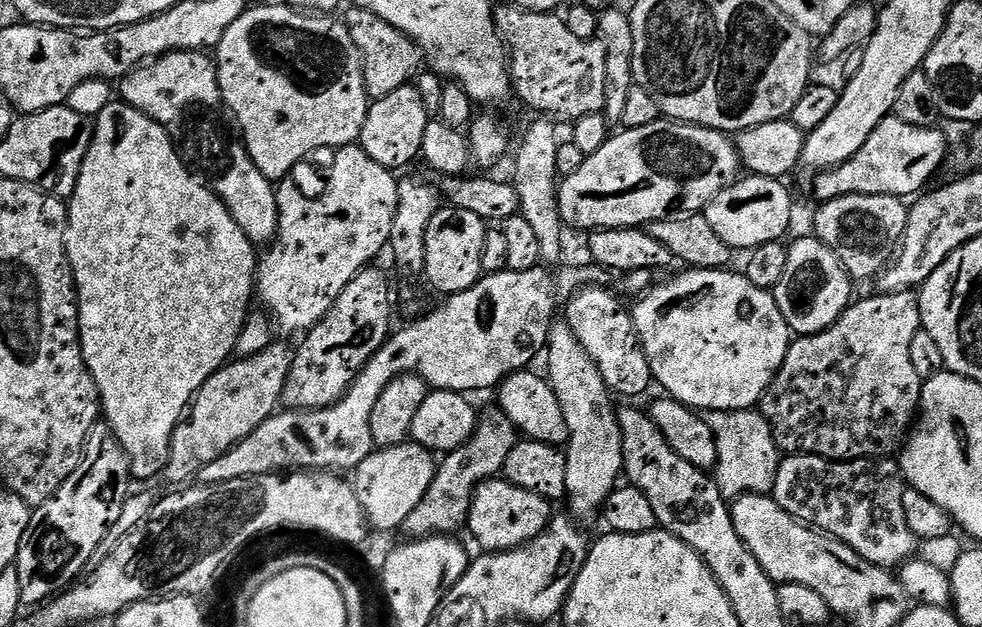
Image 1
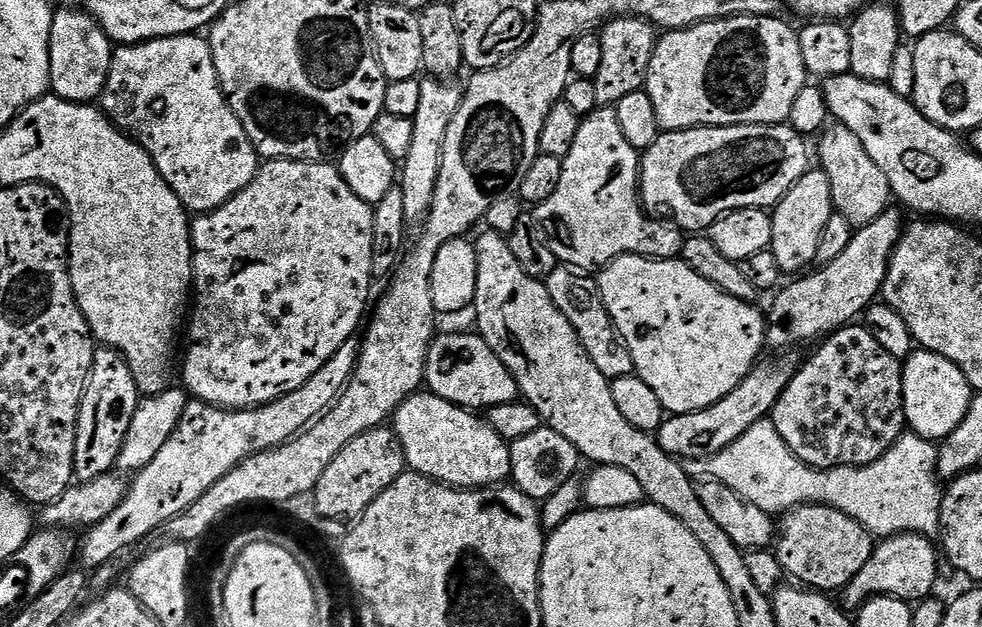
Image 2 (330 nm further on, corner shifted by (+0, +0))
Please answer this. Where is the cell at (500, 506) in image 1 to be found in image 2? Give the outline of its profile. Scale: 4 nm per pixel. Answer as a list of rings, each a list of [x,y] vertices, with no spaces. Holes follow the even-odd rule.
[[[427,390],[416,392],[402,406],[398,406],[394,417],[394,431],[402,442],[404,453],[408,458],[408,468],[422,474],[449,488],[490,488],[499,486],[512,475],[512,450],[509,441],[500,436],[483,415],[458,406],[454,402],[446,402],[446,398],[438,398]]]

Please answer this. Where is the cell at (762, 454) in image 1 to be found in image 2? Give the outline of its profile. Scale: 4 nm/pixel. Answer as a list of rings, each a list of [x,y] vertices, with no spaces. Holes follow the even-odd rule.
[[[771,419],[759,420],[738,442],[726,446],[718,454],[709,456],[703,461],[703,475],[713,480],[720,480],[730,490],[742,494],[746,502],[754,502],[758,510],[766,510],[773,514],[787,514],[794,508],[806,504],[825,504],[831,508],[842,510],[842,514],[850,514],[873,537],[883,538],[897,536],[903,532],[916,532],[919,536],[936,538],[940,535],[940,501],[942,499],[942,481],[936,474],[936,463],[939,451],[933,441],[915,434],[905,434],[900,441],[884,454],[869,464],[859,466],[841,466],[839,468],[812,468],[803,464],[786,446],[786,442],[772,425]]]

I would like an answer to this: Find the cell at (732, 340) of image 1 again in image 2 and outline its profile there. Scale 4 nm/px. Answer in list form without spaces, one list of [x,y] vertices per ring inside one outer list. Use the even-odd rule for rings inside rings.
[[[619,256],[617,260],[611,260],[606,267],[599,269],[598,279],[602,302],[614,322],[617,334],[620,335],[624,345],[634,358],[635,375],[640,376],[642,382],[646,382],[646,386],[650,386],[650,390],[654,390],[654,394],[658,394],[658,402],[662,402],[665,413],[672,416],[681,416],[682,414],[690,414],[694,410],[709,408],[714,406],[714,402],[726,398],[726,394],[730,394],[730,390],[734,390],[734,386],[738,386],[752,373],[753,368],[761,359],[760,351],[766,348],[765,313],[761,309],[759,312],[755,308],[757,306],[755,303],[739,300],[722,290],[718,290],[718,286],[714,286],[706,278],[702,278],[690,265],[685,264],[683,259],[652,260],[649,256]]]

